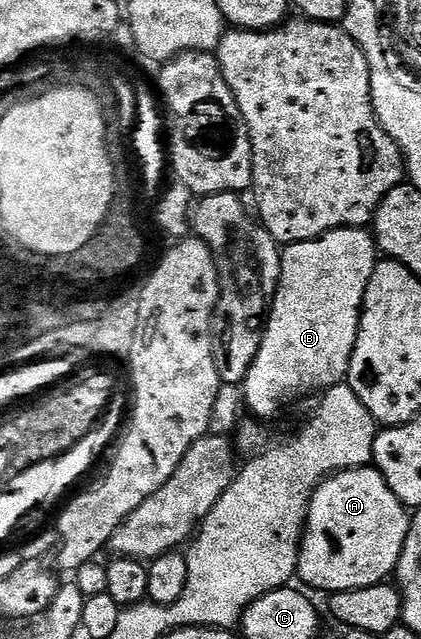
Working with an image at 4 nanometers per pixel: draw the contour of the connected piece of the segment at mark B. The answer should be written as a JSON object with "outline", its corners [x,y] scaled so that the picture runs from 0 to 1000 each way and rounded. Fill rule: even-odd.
{"outline":[[[808,355],[762,368],[755,374],[732,374],[717,380],[689,380],[670,391],[667,432],[663,433],[658,457],[648,466],[648,482],[641,484],[639,496],[629,501],[629,520],[625,521],[625,534],[615,540],[615,552],[606,552],[606,565],[596,565],[596,577],[587,577],[587,590],[577,601],[577,631],[599,654],[613,659],[648,656],[675,637],[691,635],[713,618],[743,618],[751,612],[770,615],[798,599],[822,598],[834,571],[834,552],[843,546],[848,516],[857,507],[857,480],[867,476],[867,454],[881,440],[881,427],[895,410],[900,410],[895,382],[884,366],[855,355]]]}

